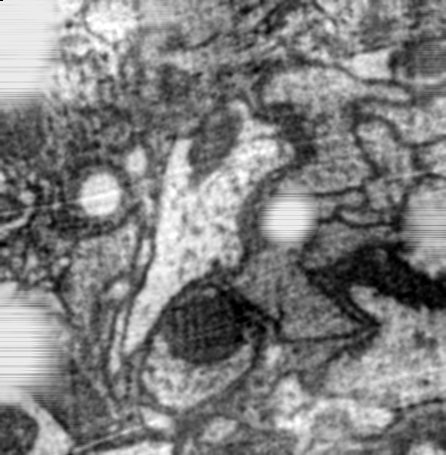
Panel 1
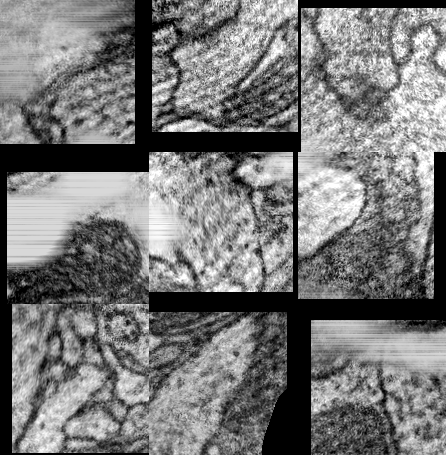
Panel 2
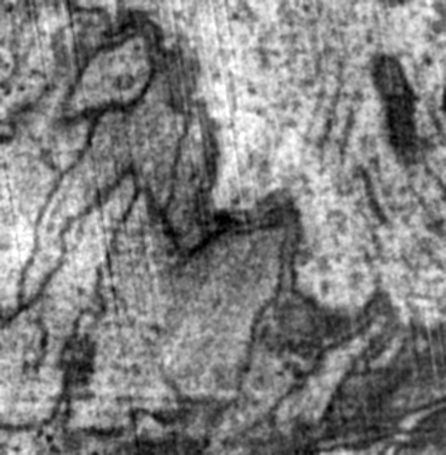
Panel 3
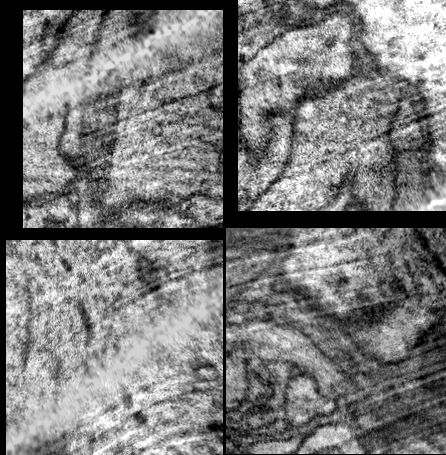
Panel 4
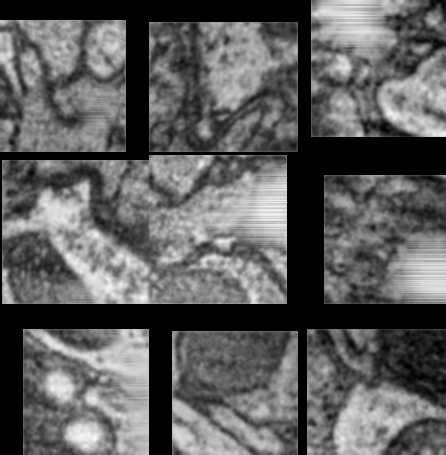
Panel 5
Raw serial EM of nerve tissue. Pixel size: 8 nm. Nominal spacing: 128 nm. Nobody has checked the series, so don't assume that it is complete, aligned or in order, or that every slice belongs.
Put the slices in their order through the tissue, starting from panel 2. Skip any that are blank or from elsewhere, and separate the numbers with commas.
2, 5, 1, 3, 4

